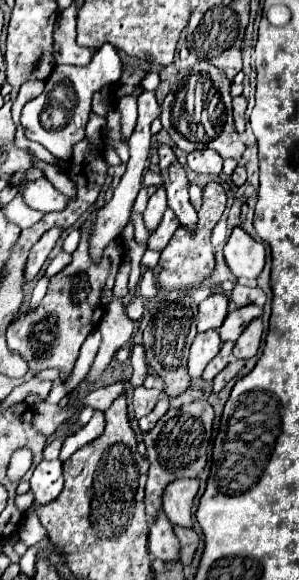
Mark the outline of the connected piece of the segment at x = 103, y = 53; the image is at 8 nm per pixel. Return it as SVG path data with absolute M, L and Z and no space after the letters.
M111 44L101 46L101 48L95 52L91 64L85 66L85 68L81 68L81 66L59 66L59 68L55 68L53 74L51 74L49 80L47 80L47 86L45 86L43 94L37 96L37 98L33 98L33 100L29 100L29 102L25 104L25 108L23 108L21 126L23 126L23 130L25 130L25 136L27 136L29 140L41 142L53 156L63 158L63 160L69 160L73 146L75 146L79 140L85 138L85 124L87 124L87 116L89 116L89 112L91 112L91 96L95 94L95 90L101 90L105 84L119 80L121 74L123 74L123 62L121 62L117 50L115 50Z

